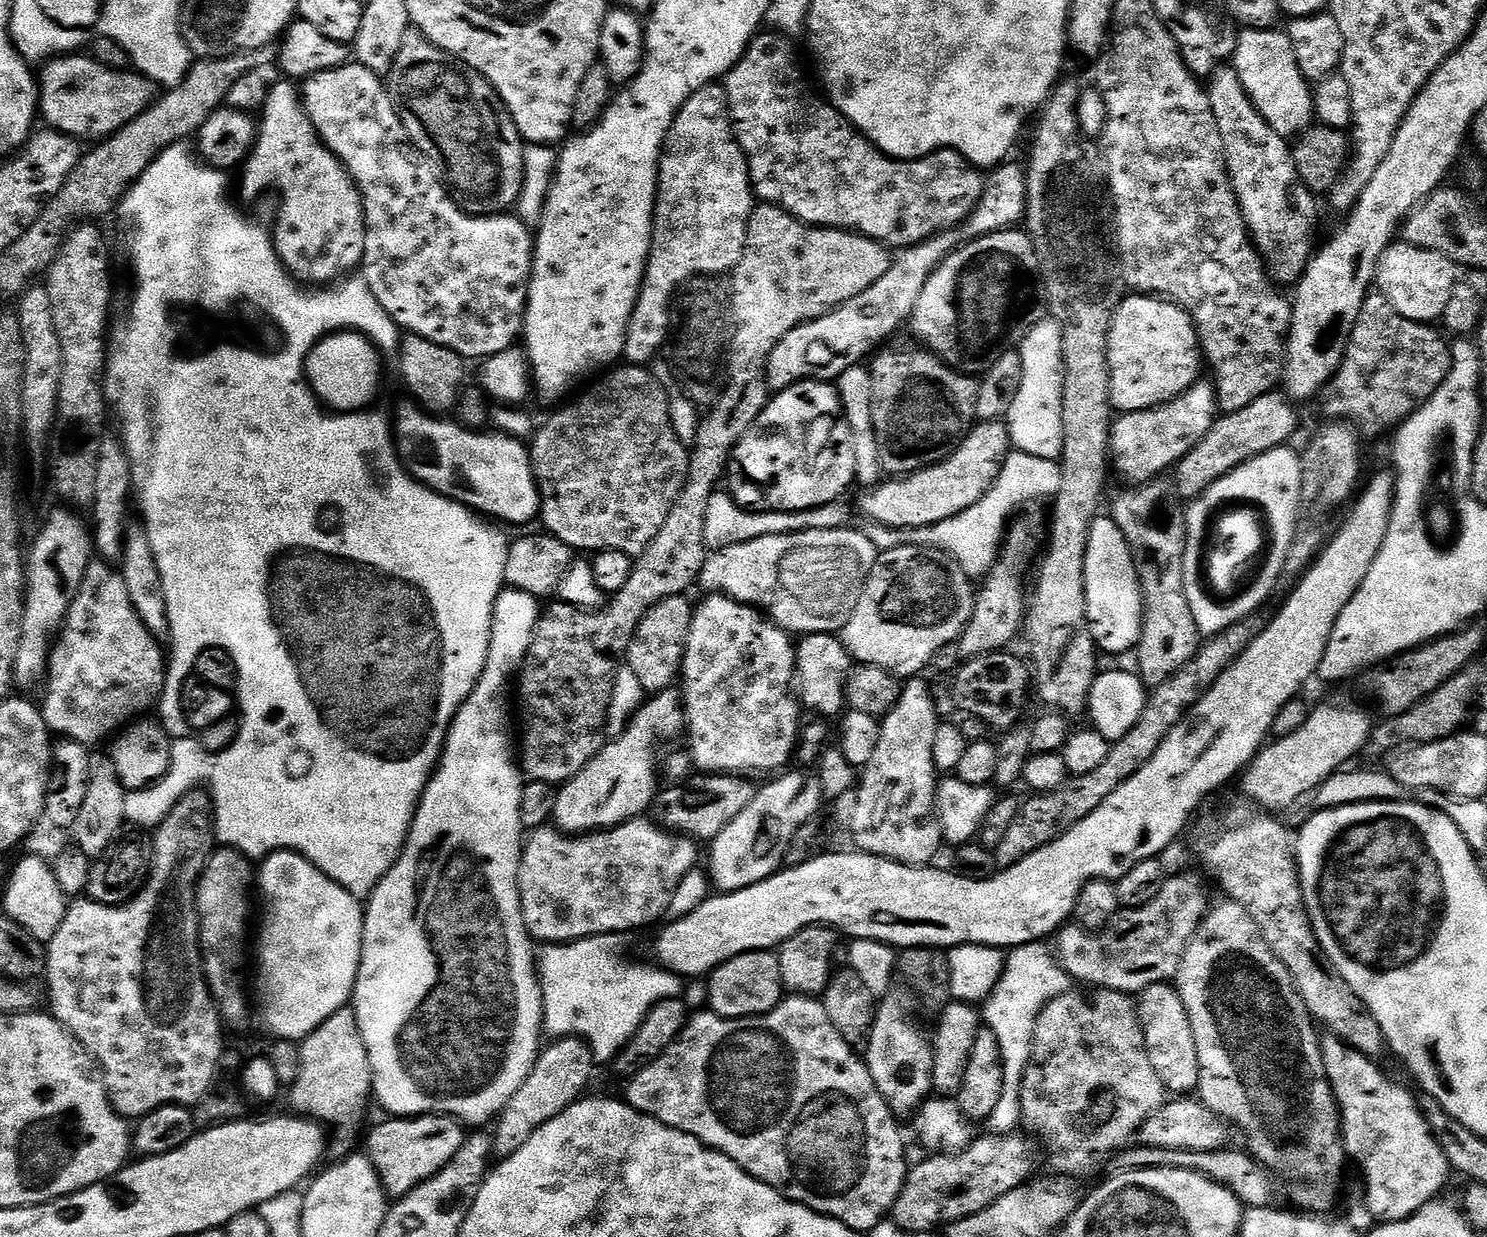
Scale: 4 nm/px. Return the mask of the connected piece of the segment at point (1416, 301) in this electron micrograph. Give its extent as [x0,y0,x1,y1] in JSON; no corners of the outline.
[1374,242,1458,322]

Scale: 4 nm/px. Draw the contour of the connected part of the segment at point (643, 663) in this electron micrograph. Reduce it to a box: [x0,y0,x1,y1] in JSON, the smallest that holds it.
[626,594,694,694]

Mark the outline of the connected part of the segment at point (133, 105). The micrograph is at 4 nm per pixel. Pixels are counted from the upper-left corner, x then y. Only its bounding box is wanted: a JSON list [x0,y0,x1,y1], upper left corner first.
[40,54,154,142]

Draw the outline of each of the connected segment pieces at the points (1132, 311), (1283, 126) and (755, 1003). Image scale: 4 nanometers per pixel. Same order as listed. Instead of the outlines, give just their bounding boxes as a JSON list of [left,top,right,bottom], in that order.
[[1108,294,1201,410],[1230,26,1313,138],[708,950,786,1020]]

